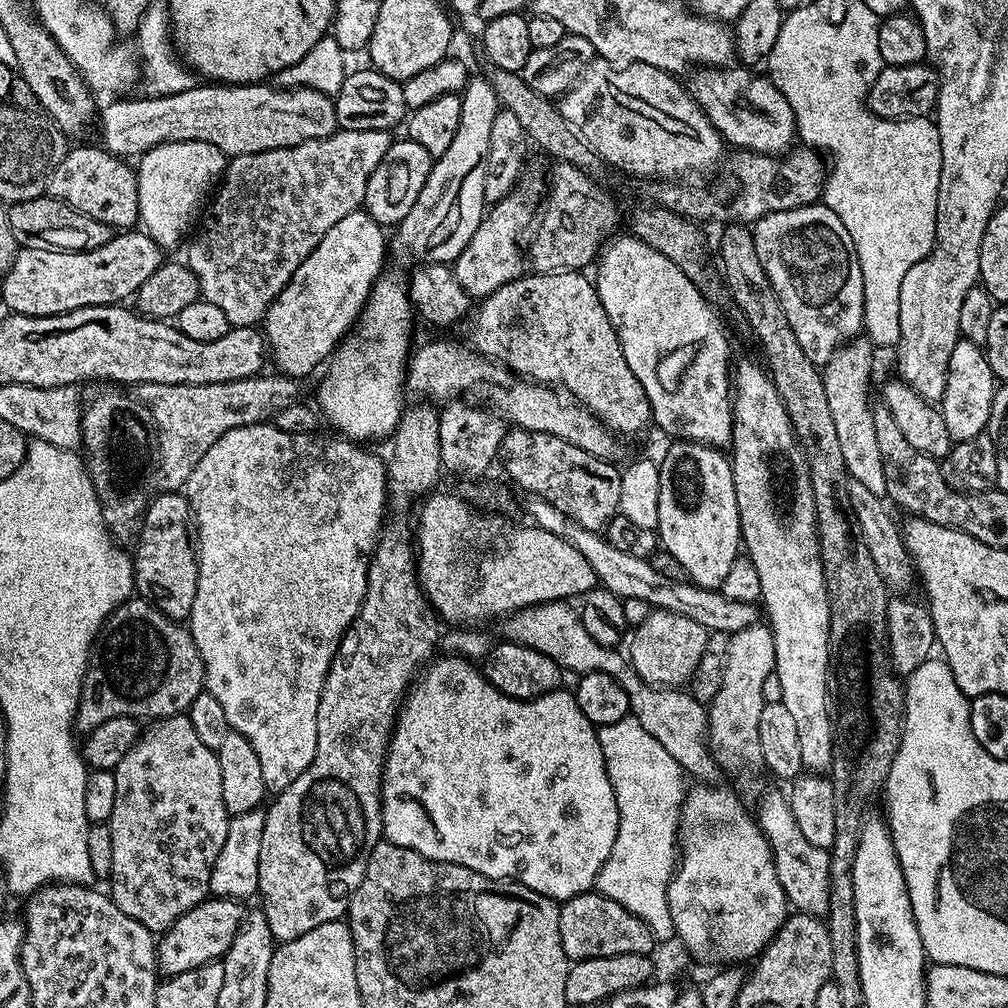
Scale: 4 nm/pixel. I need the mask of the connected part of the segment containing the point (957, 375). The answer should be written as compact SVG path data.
M961 338L954 346L954 354L950 354L950 370L942 401L946 430L950 430L953 441L969 440L987 429L988 419L992 413L992 399L997 387L983 347Z

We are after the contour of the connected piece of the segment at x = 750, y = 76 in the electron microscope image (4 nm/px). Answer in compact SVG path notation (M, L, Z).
M744 66L736 67L697 67L691 73L693 76L686 80L688 93L695 98L698 107L708 116L708 121L720 131L720 135L733 149L748 149L751 152L763 152L766 155L779 157L793 147L792 139L795 141L798 136L794 110L790 110L790 102L786 102L784 95L772 85L767 75L760 73L759 76L756 70L749 70Z

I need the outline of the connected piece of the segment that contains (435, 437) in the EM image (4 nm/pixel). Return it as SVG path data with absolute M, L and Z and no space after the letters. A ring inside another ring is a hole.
M431 403L416 404L405 407L400 414L400 425L396 427L394 435L390 442L392 448L392 461L389 459L386 464L386 479L388 481L388 490L386 493L387 503L396 512L404 512L412 503L415 505L421 498L429 495L437 487L442 473L440 462L440 413Z

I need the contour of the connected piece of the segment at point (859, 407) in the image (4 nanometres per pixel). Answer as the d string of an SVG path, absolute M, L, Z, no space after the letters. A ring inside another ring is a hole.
M849 339L823 365L822 375L826 386L826 402L830 402L830 414L834 418L842 458L846 458L848 475L862 482L862 486L866 486L866 490L871 490L875 496L883 497L886 493L886 470L882 470L882 450L878 446L878 430L874 430L874 404L868 401L872 352L873 345L867 339Z

